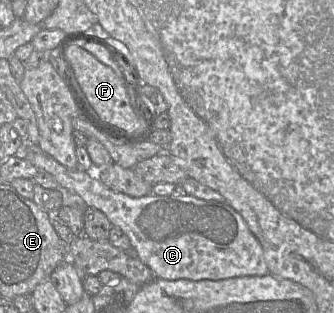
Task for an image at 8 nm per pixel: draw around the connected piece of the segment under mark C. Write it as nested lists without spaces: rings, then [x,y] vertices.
[[[23,148],[17,157],[32,163],[38,171],[51,174],[59,188],[78,195],[86,207],[103,212],[113,226],[119,227],[130,239],[143,264],[148,266],[156,278],[165,280],[223,280],[242,276],[263,276],[269,273],[262,246],[250,231],[243,217],[226,202],[204,200],[192,195],[155,195],[132,197],[107,187],[96,173],[82,169],[69,169],[44,153],[40,148]]]

